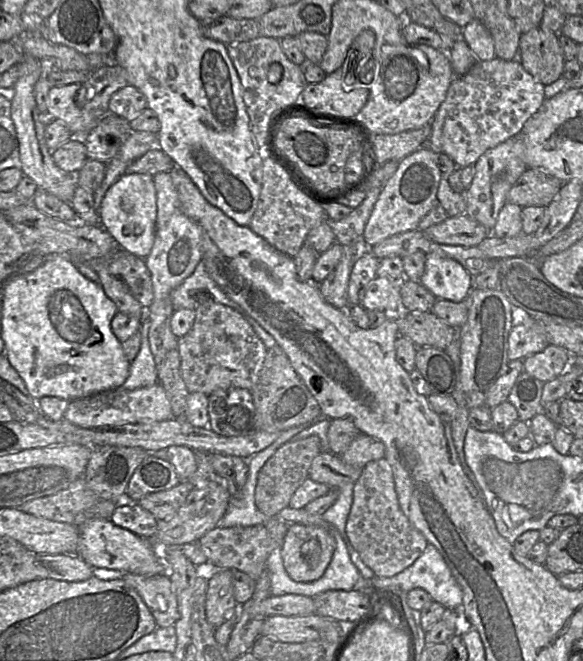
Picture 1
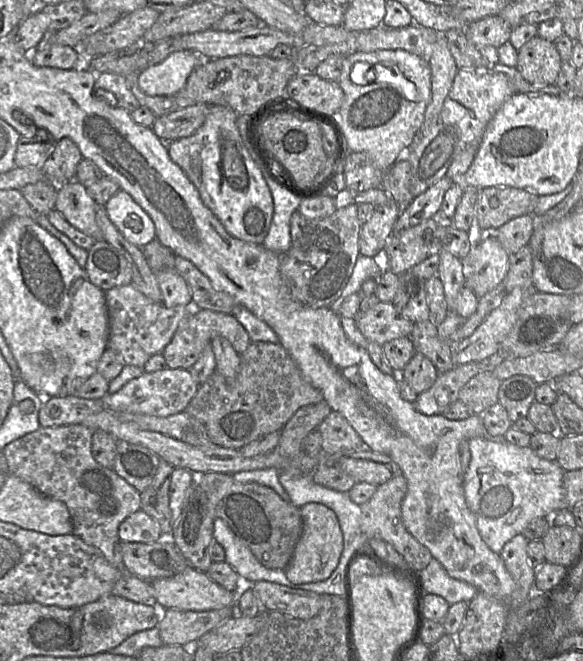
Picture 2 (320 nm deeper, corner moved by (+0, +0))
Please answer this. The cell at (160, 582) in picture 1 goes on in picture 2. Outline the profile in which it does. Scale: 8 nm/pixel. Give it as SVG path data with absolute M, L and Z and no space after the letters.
M81 424L40 427L10 442L2 450L8 463L7 474L14 475L31 484L40 493L63 502L71 516L72 534L100 550L108 562L119 569L123 575L131 575L123 563L118 529L128 516L141 509L140 492L112 468L103 467L95 461L91 452L92 436L93 430Z

